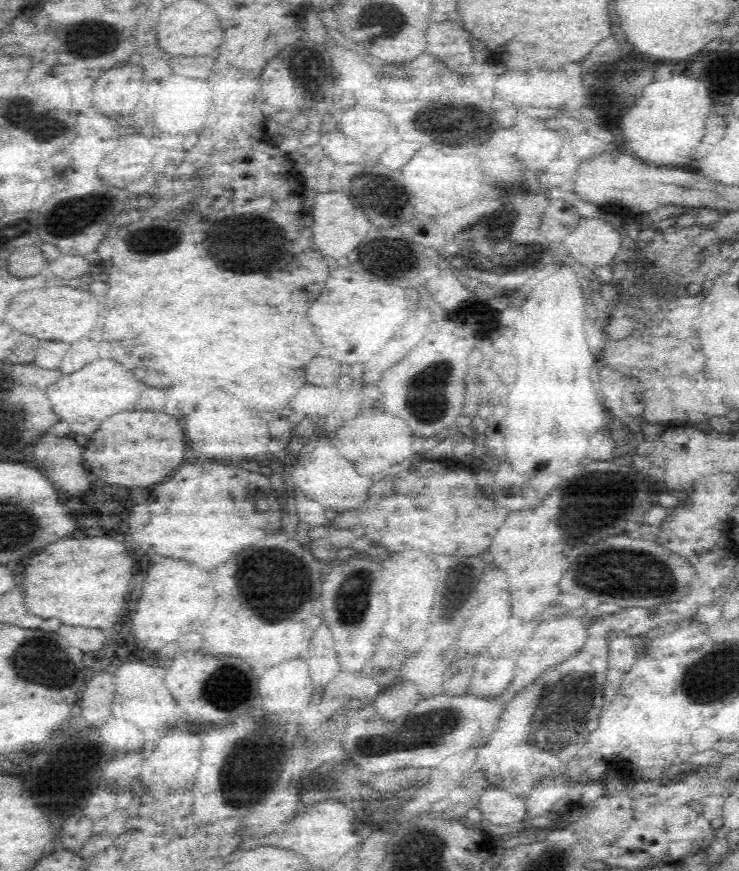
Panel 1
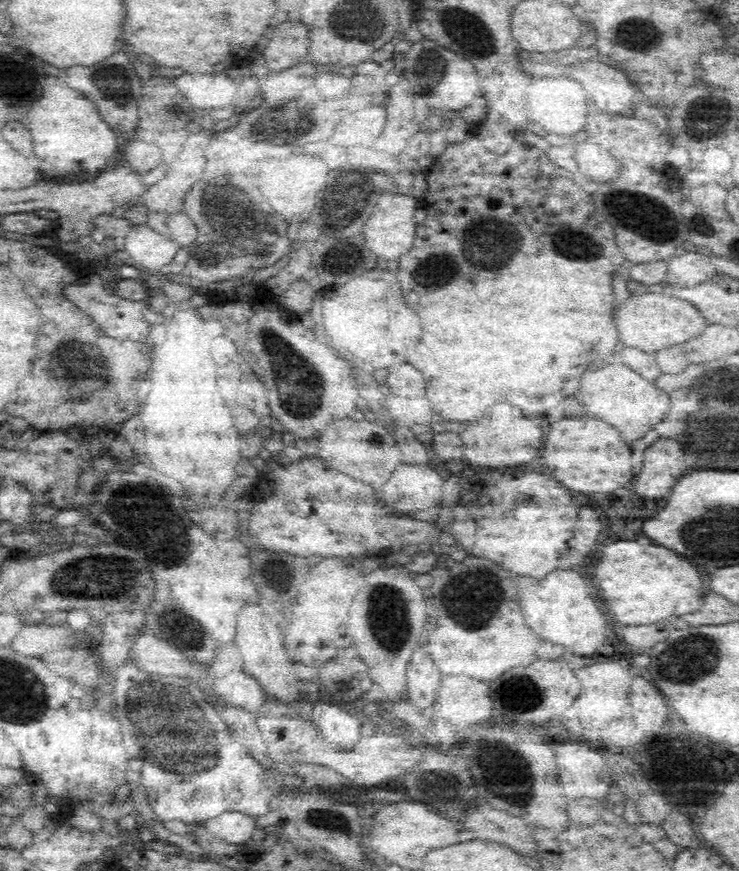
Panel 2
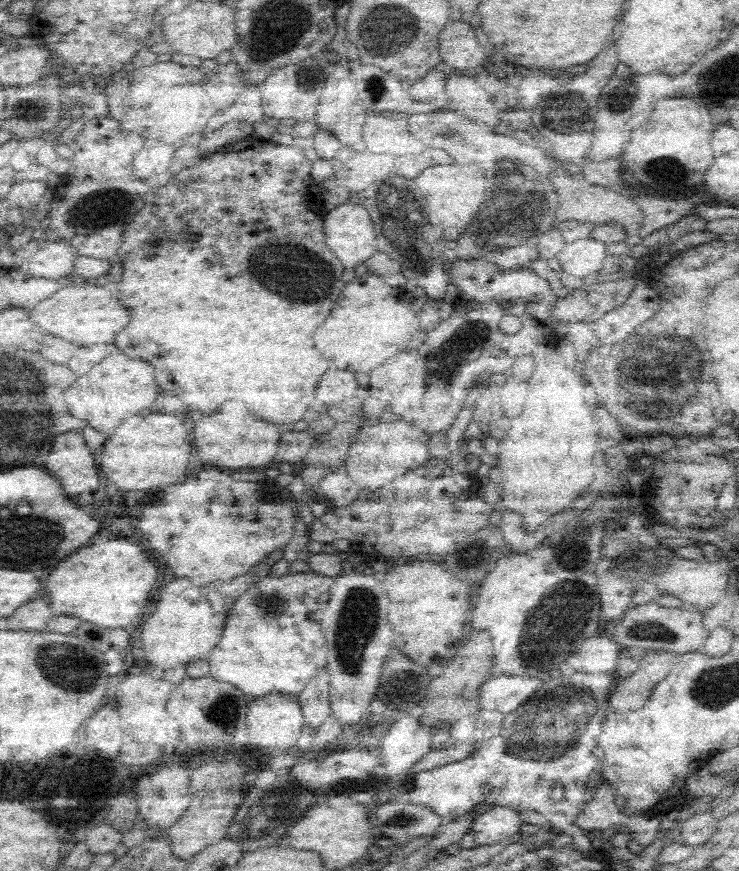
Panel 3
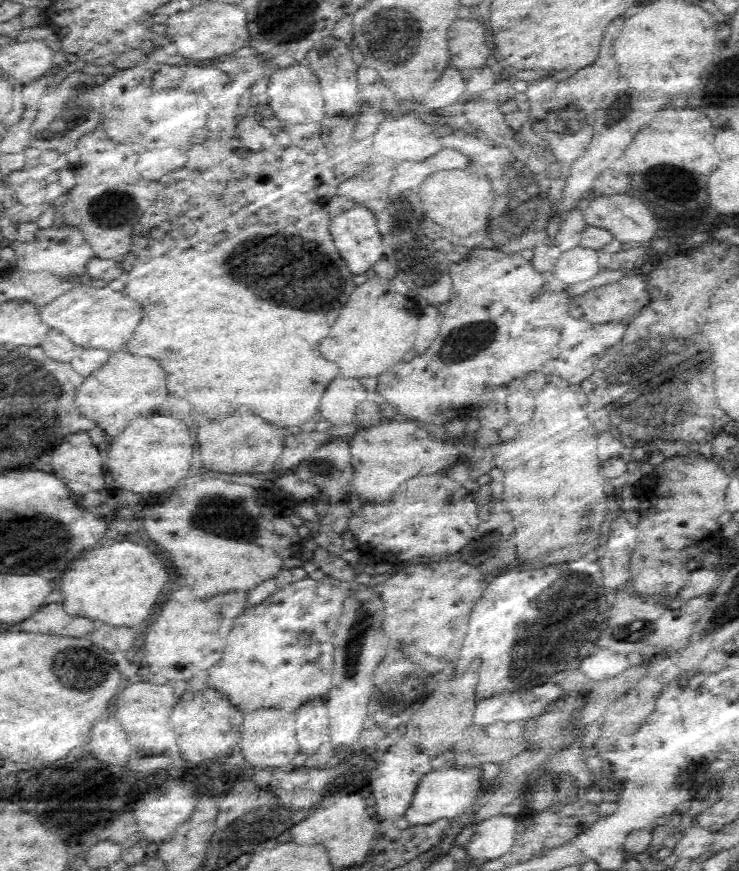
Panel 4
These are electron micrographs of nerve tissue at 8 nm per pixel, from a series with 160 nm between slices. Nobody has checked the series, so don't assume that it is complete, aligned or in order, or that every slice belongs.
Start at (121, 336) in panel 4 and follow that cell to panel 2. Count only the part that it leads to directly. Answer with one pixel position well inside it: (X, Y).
(652, 321)

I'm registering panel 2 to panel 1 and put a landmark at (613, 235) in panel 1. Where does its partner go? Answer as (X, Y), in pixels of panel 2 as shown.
(126, 234)

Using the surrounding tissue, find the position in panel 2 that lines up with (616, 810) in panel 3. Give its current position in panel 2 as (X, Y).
(109, 827)

